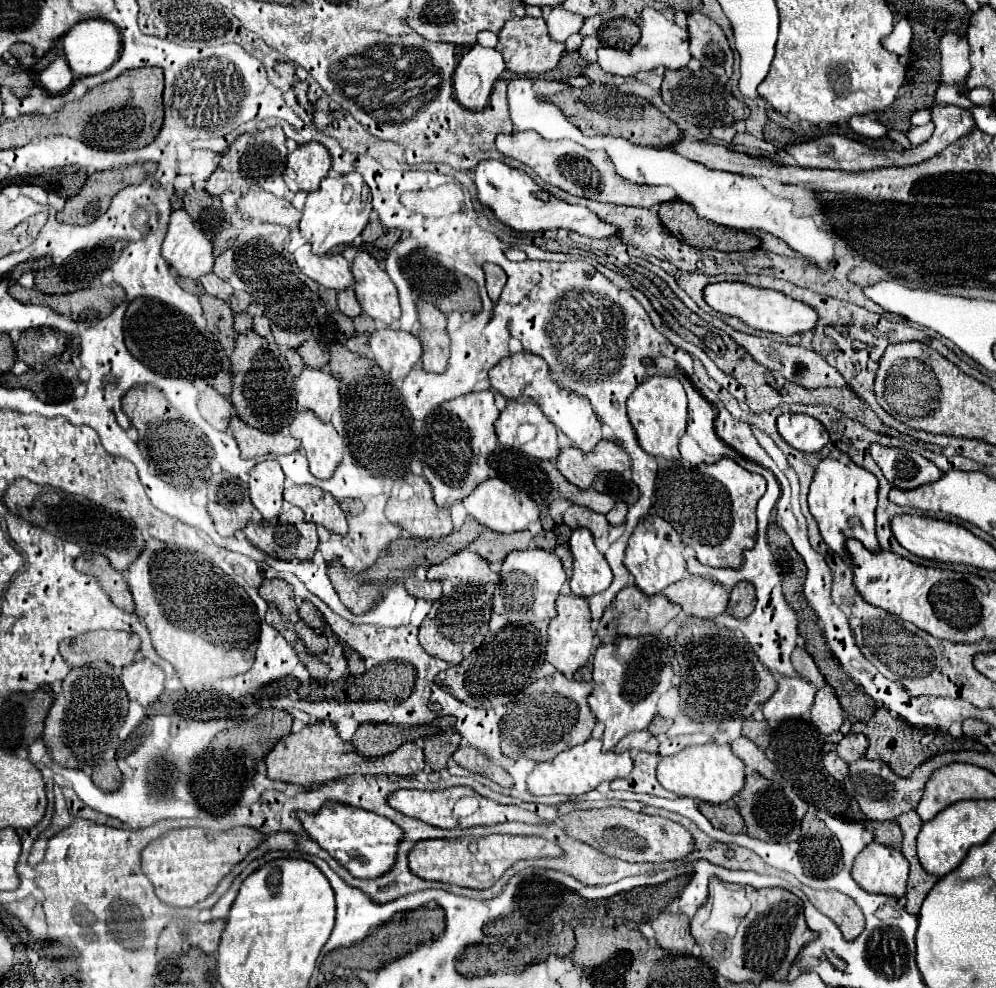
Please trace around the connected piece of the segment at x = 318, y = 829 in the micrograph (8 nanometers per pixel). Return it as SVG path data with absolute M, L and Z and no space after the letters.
M328 802L324 810L316 814L298 814L306 834L320 844L334 860L338 860L356 878L376 878L386 874L396 856L396 846L402 840L402 830L388 818L376 816L374 812L344 806L340 802Z

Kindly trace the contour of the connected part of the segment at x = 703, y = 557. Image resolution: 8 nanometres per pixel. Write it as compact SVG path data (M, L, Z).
M658 458L658 480L656 480L656 512L670 522L684 544L696 550L702 564L714 568L738 568L742 564L742 552L754 548L756 544L756 504L766 490L766 480L760 474L752 474L738 466L730 458L708 466L684 466L684 460L662 460Z

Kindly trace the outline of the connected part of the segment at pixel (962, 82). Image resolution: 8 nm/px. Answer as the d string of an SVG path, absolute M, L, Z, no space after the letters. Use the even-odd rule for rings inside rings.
M948 32L940 40L940 54L942 54L942 72L940 82L956 82L960 90L966 90L966 74L970 72L968 62L968 42L954 32Z

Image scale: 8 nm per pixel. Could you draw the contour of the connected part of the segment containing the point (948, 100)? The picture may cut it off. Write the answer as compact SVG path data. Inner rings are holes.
M938 86L934 100L938 104L956 104L956 106L962 106L962 108L972 106L972 102L968 98L964 98L964 94L960 94L956 90L956 86Z

